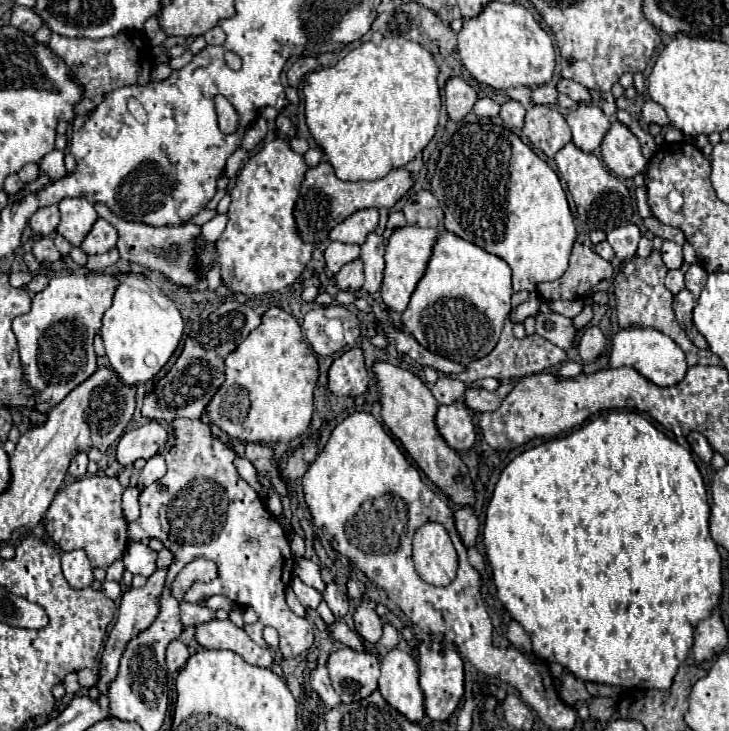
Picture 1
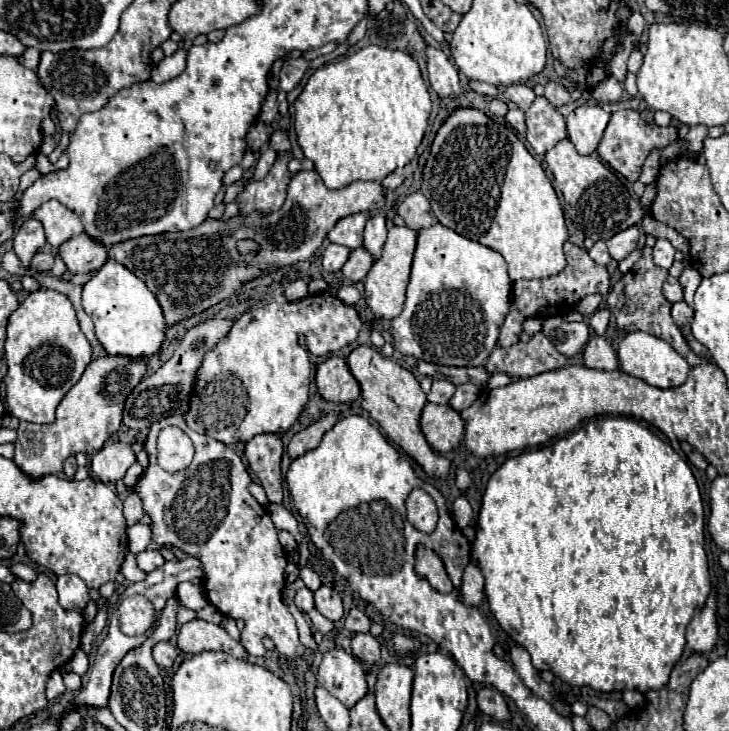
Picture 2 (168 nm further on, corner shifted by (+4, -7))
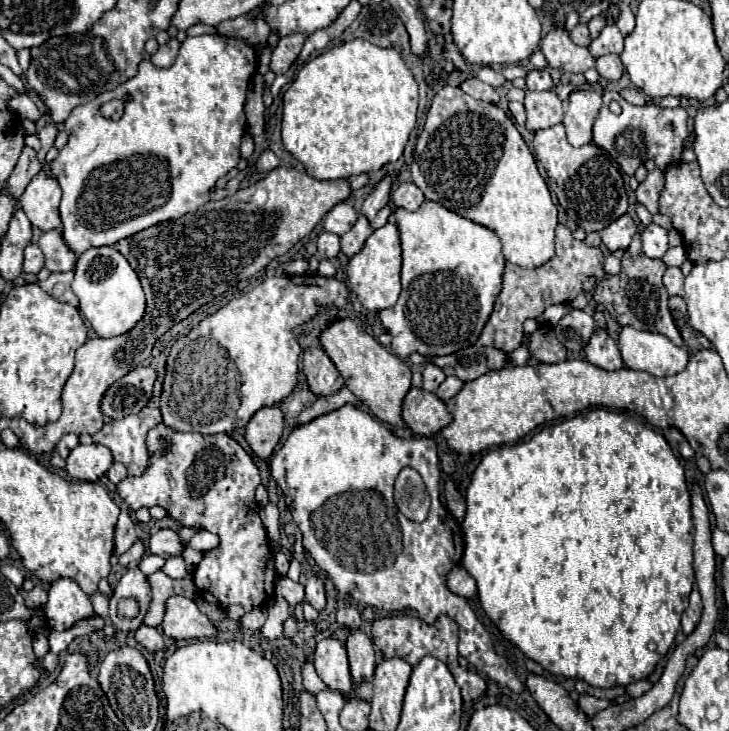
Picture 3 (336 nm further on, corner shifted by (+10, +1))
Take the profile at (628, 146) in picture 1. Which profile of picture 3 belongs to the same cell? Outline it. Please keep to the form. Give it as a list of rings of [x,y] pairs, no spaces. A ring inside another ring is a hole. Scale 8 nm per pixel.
[[[619,92],[603,94],[603,108],[593,124],[593,144],[607,150],[627,176],[633,176],[637,166],[645,160],[655,160],[657,168],[681,160],[683,140],[687,138],[687,112],[683,108],[661,108],[657,104],[633,106],[625,102]]]

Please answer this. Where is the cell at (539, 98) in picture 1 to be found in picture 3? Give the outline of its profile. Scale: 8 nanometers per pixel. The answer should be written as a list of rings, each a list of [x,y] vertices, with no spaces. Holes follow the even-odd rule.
[[[479,68],[475,76],[477,76],[481,82],[485,82],[485,84],[489,84],[489,86],[493,86],[493,88],[499,88],[499,86],[503,86],[503,84],[507,82],[507,78],[505,78],[501,72],[493,70],[493,68]]]

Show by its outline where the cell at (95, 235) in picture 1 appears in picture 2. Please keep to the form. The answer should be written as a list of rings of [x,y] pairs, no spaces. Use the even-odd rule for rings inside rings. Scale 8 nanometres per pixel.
[[[79,234],[79,236],[63,242],[59,246],[57,254],[61,256],[61,260],[65,262],[65,266],[71,274],[99,270],[107,260],[107,248],[103,244],[91,240],[87,234]]]

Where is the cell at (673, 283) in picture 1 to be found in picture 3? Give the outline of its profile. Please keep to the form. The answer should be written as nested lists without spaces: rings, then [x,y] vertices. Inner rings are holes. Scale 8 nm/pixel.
[[[667,268],[663,274],[663,284],[671,296],[683,296],[683,274],[679,268]]]

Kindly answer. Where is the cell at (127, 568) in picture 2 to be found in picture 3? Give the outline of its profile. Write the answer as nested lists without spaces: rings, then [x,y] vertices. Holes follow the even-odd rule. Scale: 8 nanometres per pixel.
[[[150,554],[141,560],[139,568],[145,575],[150,575],[162,568],[164,564],[165,559],[157,555]]]

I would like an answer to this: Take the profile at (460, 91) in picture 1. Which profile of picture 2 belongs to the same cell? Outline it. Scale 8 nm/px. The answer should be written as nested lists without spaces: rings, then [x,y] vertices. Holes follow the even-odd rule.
[[[427,44],[427,70],[429,70],[431,88],[441,98],[455,98],[461,92],[459,72],[457,72],[455,64],[435,44]]]

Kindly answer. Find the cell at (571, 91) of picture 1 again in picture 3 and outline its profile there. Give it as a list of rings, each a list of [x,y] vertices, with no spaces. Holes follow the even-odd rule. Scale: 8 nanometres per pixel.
[[[531,70],[527,74],[527,88],[529,90],[555,90],[549,70]]]

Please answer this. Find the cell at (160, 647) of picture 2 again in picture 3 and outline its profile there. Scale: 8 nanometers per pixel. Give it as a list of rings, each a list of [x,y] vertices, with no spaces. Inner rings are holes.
[[[141,626],[137,632],[135,632],[135,640],[147,650],[147,652],[161,652],[165,648],[165,642],[163,642],[163,634],[157,630],[157,628],[151,628],[151,626]]]

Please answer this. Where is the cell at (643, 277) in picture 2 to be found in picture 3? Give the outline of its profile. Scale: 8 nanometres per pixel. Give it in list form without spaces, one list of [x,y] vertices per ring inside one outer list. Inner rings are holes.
[[[635,234],[631,246],[625,250],[625,256],[621,258],[621,274],[603,278],[593,292],[593,298],[597,304],[603,304],[607,312],[621,324],[621,326],[633,326],[637,330],[645,332],[659,332],[667,336],[675,346],[683,346],[683,338],[675,326],[675,320],[671,316],[671,310],[667,306],[669,294],[665,292],[665,286],[661,282],[661,276],[665,272],[663,260],[651,260],[641,250],[641,236]]]

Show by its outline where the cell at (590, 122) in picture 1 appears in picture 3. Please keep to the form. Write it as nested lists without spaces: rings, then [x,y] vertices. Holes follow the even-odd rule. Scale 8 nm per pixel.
[[[579,90],[563,102],[563,126],[567,128],[569,144],[579,148],[591,142],[591,128],[601,110],[601,92]]]

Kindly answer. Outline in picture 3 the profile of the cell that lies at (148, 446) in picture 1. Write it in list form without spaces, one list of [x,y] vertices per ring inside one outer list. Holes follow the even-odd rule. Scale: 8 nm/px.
[[[79,444],[67,458],[67,474],[75,480],[95,482],[113,466],[113,452],[103,444]]]

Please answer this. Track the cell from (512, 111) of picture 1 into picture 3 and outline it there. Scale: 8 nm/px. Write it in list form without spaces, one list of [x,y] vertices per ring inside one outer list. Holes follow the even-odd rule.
[[[509,102],[509,112],[515,118],[515,122],[519,124],[519,128],[525,126],[525,108],[521,102]]]

